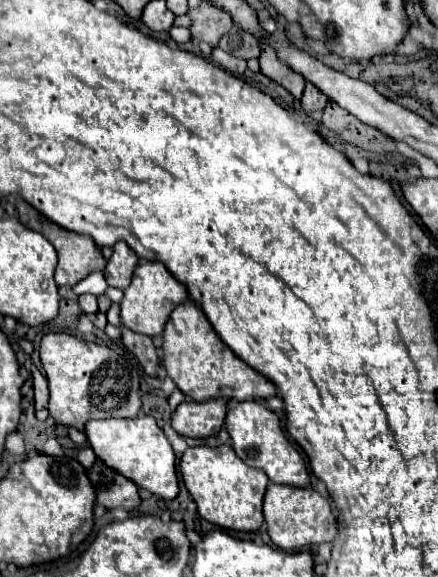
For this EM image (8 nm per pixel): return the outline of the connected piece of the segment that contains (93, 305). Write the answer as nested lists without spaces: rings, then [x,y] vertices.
[[[81,295],[79,297],[79,307],[83,313],[97,313],[97,297],[95,295]]]

